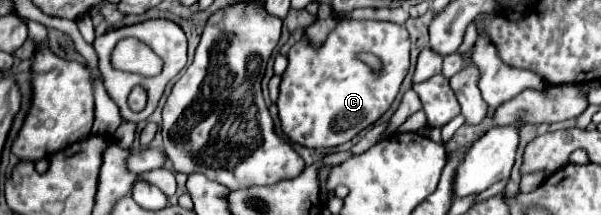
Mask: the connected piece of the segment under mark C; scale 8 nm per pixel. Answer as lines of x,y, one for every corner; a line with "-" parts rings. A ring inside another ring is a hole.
341,21
321,45
313,45
307,37
301,37
289,51
289,65
283,73
281,81
281,97
277,99
279,119
285,135
313,149
329,149
337,147
345,141
351,141
359,131
373,125
393,103
399,93
399,87
409,71
409,35
403,25
387,23
387,21
-
359,53
375,53
381,63
381,75
375,75
361,59

